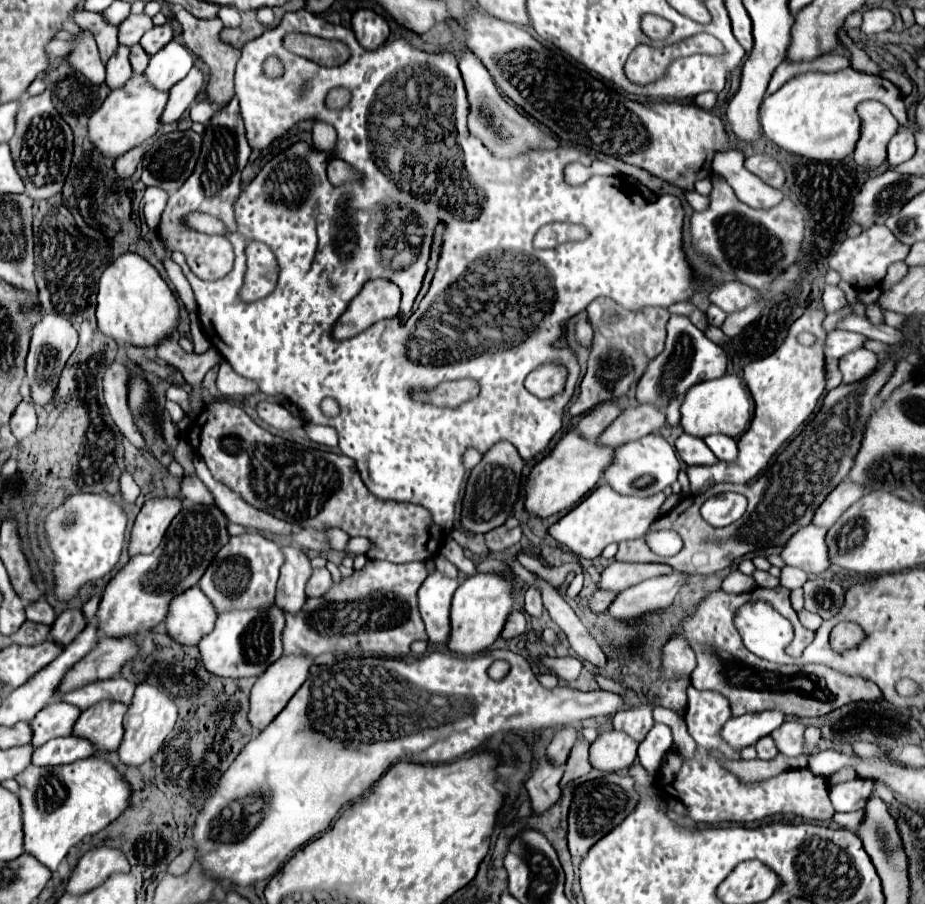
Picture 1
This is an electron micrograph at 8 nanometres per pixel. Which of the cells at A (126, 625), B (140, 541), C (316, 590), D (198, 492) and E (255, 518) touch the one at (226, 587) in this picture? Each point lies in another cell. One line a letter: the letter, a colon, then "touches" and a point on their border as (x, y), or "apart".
A: touches (211, 560)
B: apart
C: apart
D: apart
E: touches (264, 532)

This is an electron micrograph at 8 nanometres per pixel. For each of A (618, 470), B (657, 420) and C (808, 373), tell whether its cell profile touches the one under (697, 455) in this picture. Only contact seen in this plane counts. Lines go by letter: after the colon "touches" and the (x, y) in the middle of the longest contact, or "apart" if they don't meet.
A: touches (676, 454)
B: apart
C: touches (703, 464)

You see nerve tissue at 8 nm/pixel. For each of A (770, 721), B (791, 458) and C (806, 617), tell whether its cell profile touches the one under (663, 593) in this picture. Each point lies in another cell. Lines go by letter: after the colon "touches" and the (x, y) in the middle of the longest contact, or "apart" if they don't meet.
A: apart
B: touches (682, 572)
C: apart

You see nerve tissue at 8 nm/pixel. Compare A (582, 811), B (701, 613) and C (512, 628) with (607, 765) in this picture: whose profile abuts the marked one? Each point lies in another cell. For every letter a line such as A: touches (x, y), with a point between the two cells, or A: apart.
A: touches (615, 772)
B: apart
C: apart

